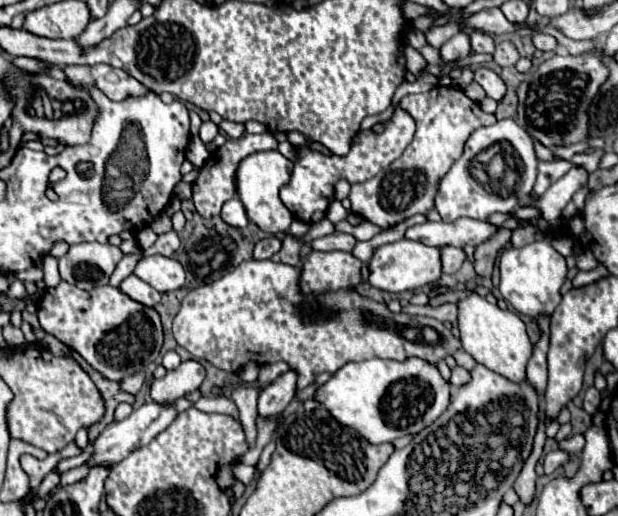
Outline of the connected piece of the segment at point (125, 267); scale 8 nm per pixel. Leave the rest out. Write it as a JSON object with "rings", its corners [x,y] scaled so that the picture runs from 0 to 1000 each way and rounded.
{"rings":[[[225,486],[225,490],[215,490],[215,494],[202,494],[202,498],[189,510],[189,517],[186,517],[186,525],[183,525],[180,541],[176,541],[176,552],[189,556],[193,545],[199,545],[199,537],[209,537],[209,533],[215,529],[215,521],[218,521],[218,514],[222,514],[225,502],[228,502],[228,486]]]}

